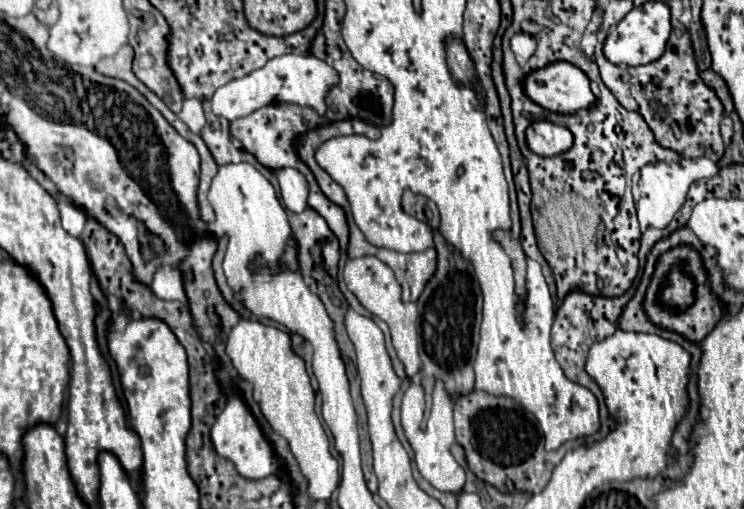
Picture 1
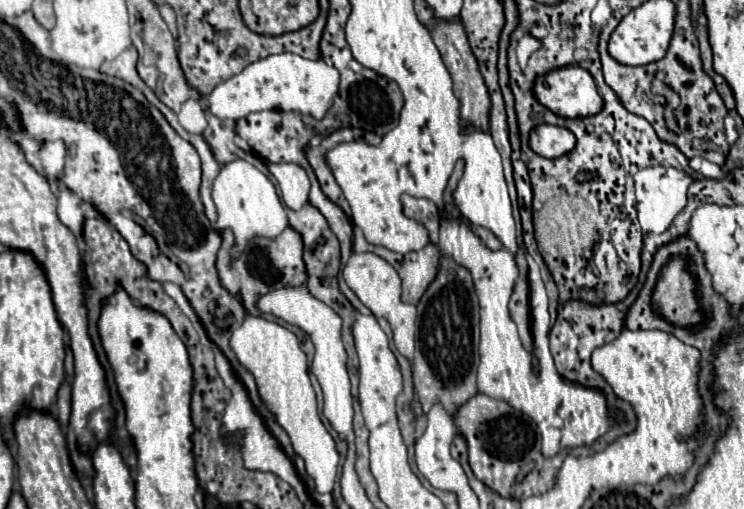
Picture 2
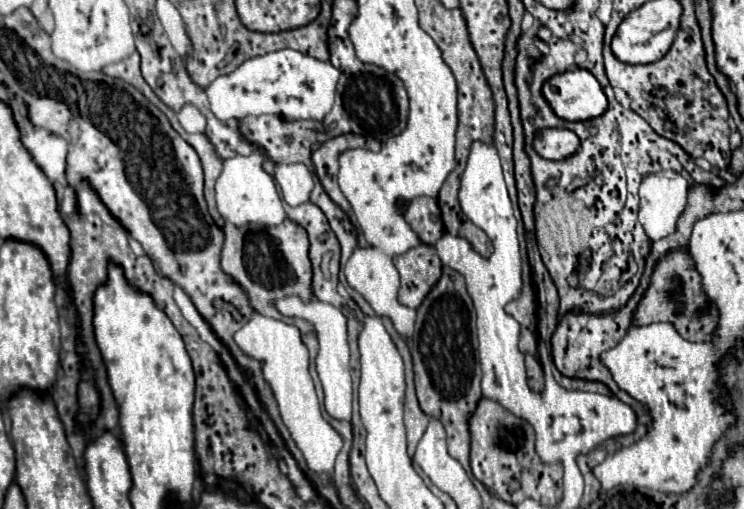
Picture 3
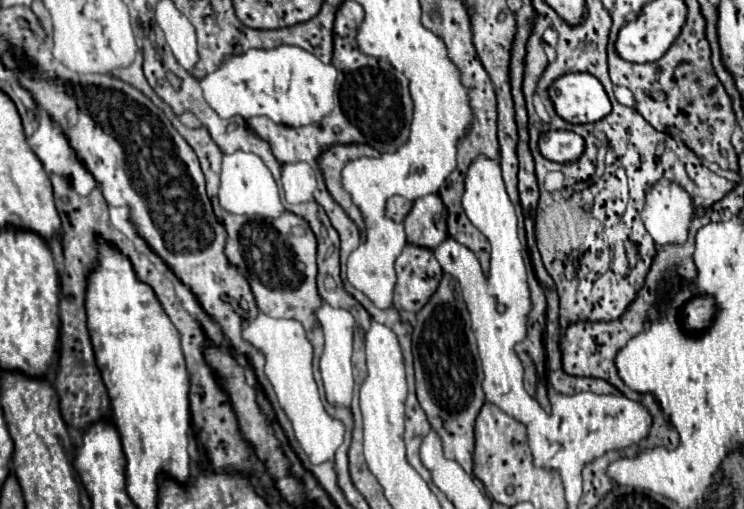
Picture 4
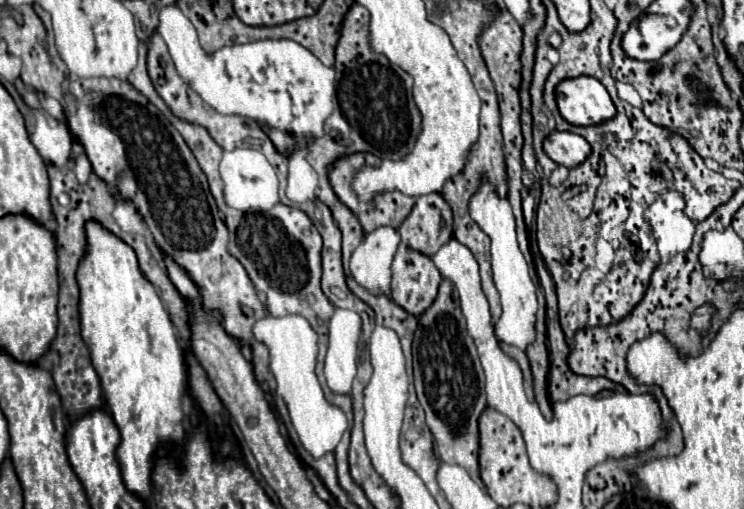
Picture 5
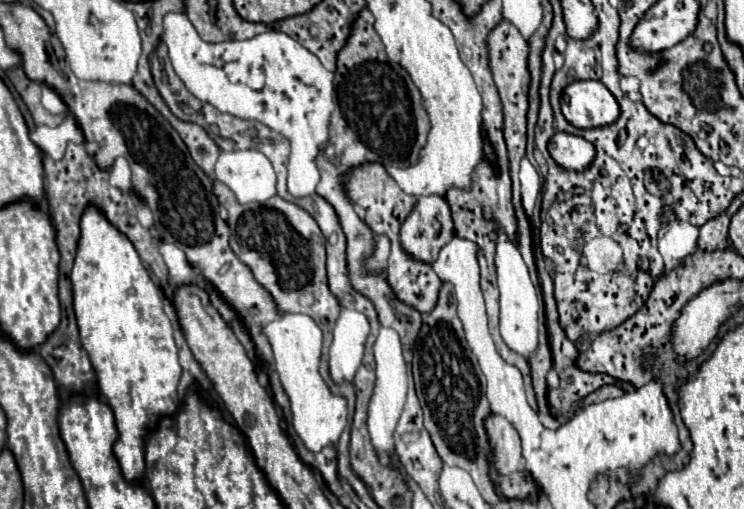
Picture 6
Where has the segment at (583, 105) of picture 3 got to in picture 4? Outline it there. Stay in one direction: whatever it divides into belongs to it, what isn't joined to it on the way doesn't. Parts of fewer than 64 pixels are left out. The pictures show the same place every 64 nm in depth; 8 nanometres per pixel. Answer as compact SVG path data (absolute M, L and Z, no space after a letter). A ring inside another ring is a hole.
M588 72L560 76L550 84L548 96L556 112L572 124L596 122L612 110L602 84Z

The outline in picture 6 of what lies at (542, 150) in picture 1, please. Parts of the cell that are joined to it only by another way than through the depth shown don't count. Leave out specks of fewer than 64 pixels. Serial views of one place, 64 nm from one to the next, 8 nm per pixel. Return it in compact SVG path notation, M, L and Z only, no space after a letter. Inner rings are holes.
M556 132L548 142L548 152L566 170L584 170L594 160L594 146L582 136Z

